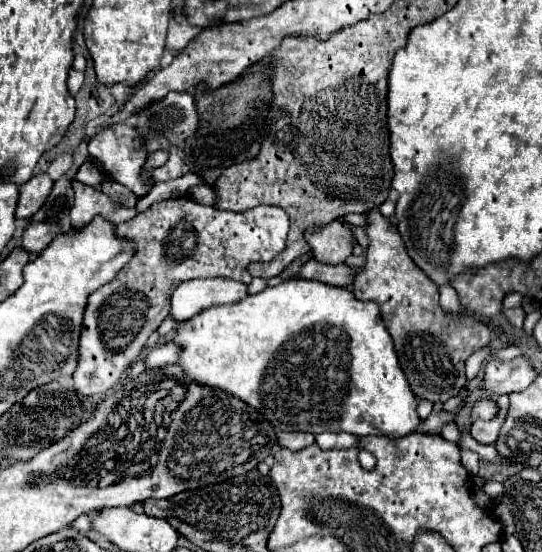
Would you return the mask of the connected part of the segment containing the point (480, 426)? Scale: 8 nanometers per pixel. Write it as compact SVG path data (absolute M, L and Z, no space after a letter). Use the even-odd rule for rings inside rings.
M508 395L498 397L498 405L500 405L500 409L498 409L498 413L496 413L494 419L490 419L490 421L474 421L474 423L472 423L470 433L472 433L472 437L474 437L478 443L484 443L484 445L496 443L498 431L500 431L500 427L502 427L502 417L504 417L506 407L508 407Z

